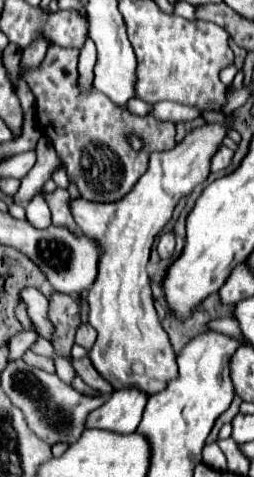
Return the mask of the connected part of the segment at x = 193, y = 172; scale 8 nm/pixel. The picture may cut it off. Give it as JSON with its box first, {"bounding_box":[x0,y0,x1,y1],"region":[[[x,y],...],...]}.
{"bounding_box":[70,117,232,395],"region":[[[226,117],[224,123],[206,123],[192,129],[170,151],[150,153],[148,171],[122,201],[94,203],[82,197],[70,201],[80,231],[100,247],[98,277],[88,289],[88,321],[98,331],[90,359],[114,387],[138,387],[152,395],[162,391],[166,383],[176,377],[176,353],[158,321],[146,265],[152,243],[172,219],[178,199],[190,195],[198,183],[208,179],[210,159],[230,129],[232,117]]]}

